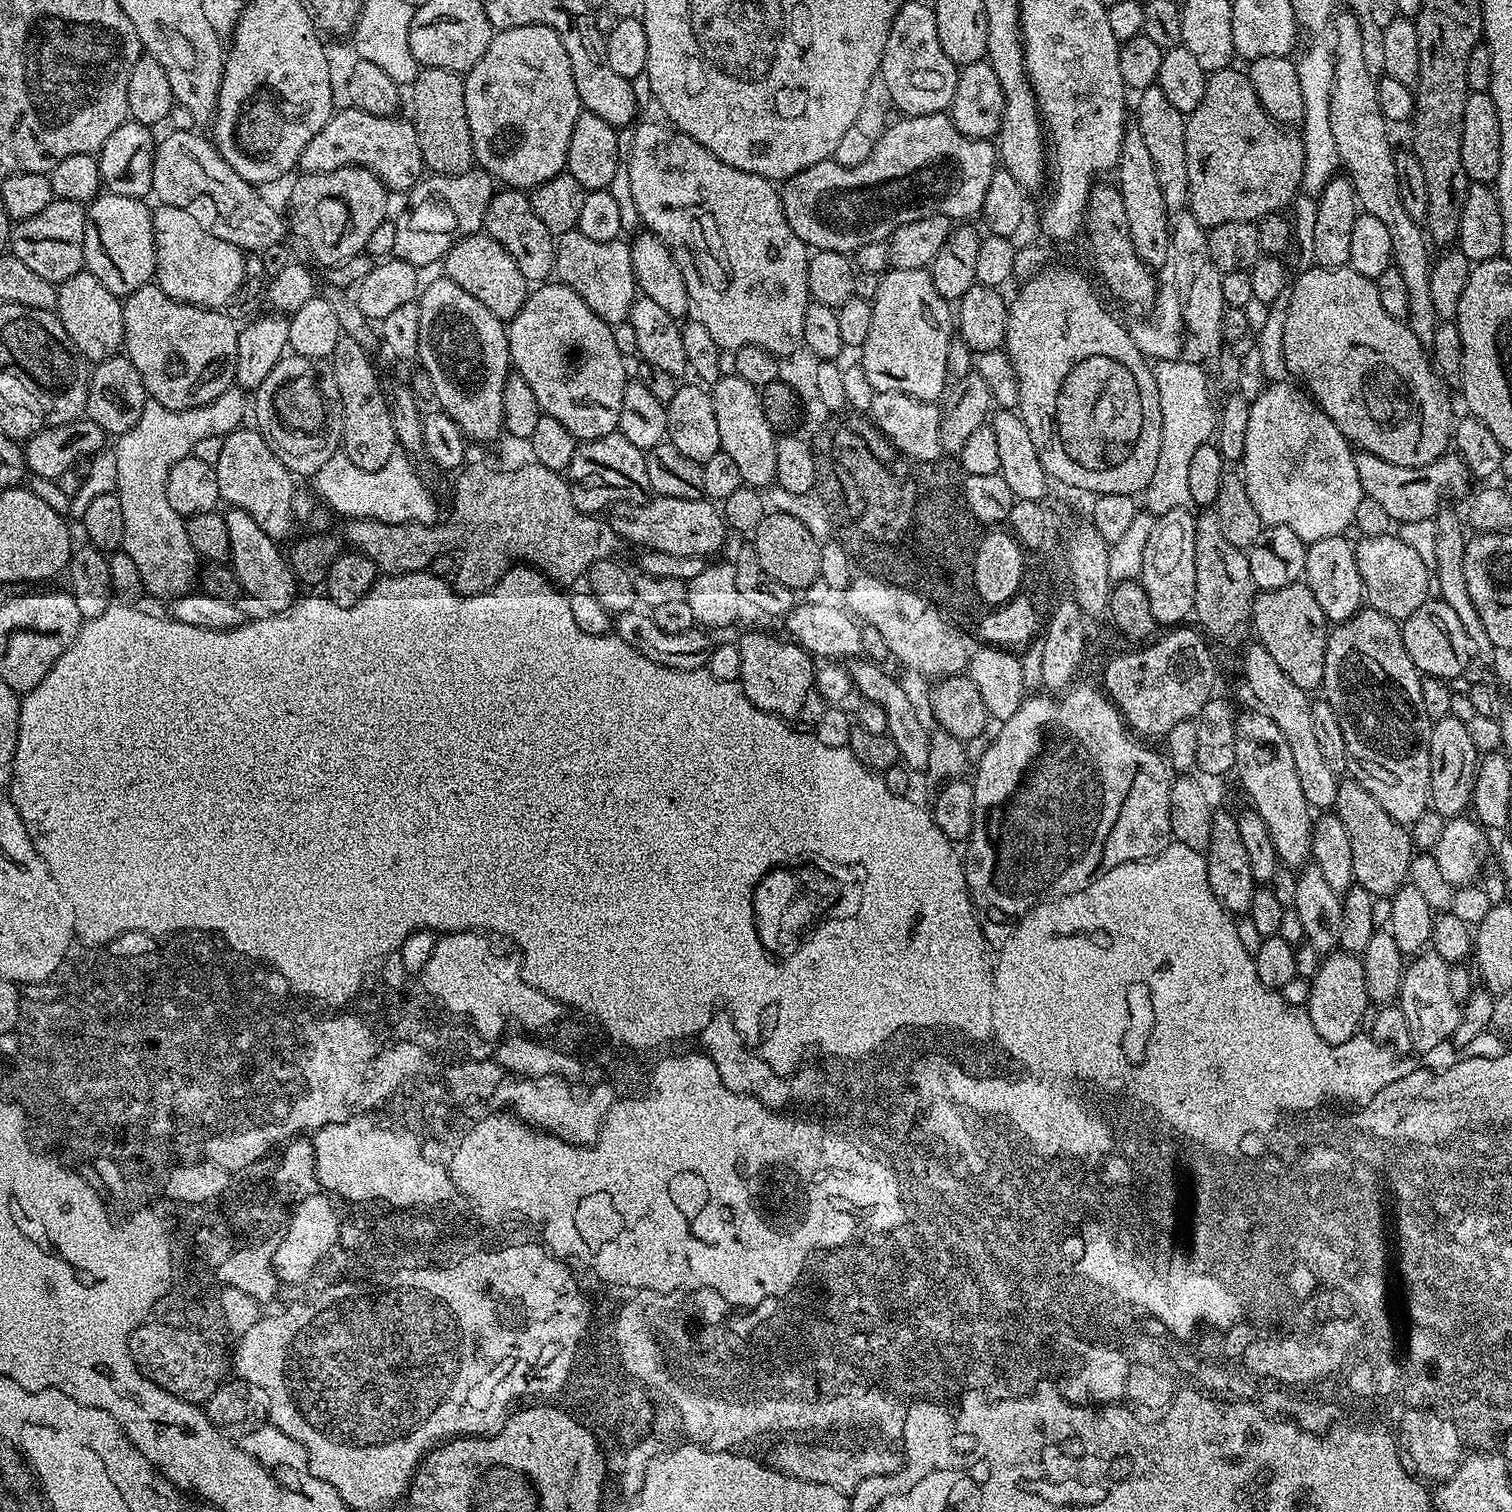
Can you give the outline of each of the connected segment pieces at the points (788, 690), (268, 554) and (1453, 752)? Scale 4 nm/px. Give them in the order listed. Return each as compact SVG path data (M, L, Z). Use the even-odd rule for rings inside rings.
M748 632L738 640L741 652L741 674L739 686L758 706L758 710L772 716L792 718L804 708L808 695L814 692L814 660L799 644L791 639L779 640L764 632Z
M229 505L223 513L230 539L229 563L235 571L235 576L241 580L252 578L252 596L265 608L274 612L279 608L291 607L295 601L298 580L289 566L284 552L280 552L279 543L271 539L268 534L244 510Z
M1449 714L1435 721L1430 730L1430 797L1431 811L1446 818L1459 816L1469 811L1472 791L1476 781L1478 751L1470 740L1467 724Z

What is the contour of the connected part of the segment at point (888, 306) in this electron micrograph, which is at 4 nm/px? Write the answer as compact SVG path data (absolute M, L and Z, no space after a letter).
M892 268L880 276L878 294L872 301L870 334L859 353L858 363L877 392L901 392L936 402L946 392L946 349L953 338L954 308L938 294L931 271Z

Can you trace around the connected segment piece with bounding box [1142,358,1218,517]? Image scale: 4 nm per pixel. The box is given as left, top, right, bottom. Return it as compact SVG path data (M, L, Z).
M1187 358L1155 361L1152 373L1158 386L1158 402L1162 410L1162 442L1158 450L1158 466L1154 466L1154 478L1150 478L1142 493L1147 511L1158 517L1170 514L1170 510L1191 509L1190 461L1200 444L1213 439L1218 423L1217 405L1212 405L1212 388L1208 376L1199 368L1199 363L1191 364Z

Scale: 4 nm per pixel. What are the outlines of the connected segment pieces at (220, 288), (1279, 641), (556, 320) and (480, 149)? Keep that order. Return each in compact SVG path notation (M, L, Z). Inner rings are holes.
M160 204L152 213L152 225L154 226L154 242L156 243L156 274L155 283L170 298L180 302L193 304L199 308L223 309L228 305L241 284L245 283L245 253L236 248L230 242L222 242L222 238L214 238L186 210L178 210L178 206Z
M1297 582L1269 592L1257 591L1255 600L1252 601L1250 628L1256 631L1255 639L1268 651L1270 658L1278 662L1278 667L1285 672L1286 678L1290 678L1290 682L1294 682L1294 686L1311 693L1312 688L1319 689L1323 685L1330 622L1322 614L1322 606L1318 606L1318 601L1314 598L1314 594L1310 594L1307 584Z
M544 282L539 285L537 290L529 291L528 300L522 306L522 310L518 310L518 314L507 325L508 329L508 355L510 364L513 369L522 377L526 378L530 390L534 390L534 398L538 398L538 406L541 413L546 416L558 418L558 422L562 422L562 426L566 426L566 430L570 430L570 434L576 436L577 441L597 440L603 436L613 435L619 429L620 415L622 414L622 394L626 390L630 373L626 365L626 358L618 350L617 343L614 342L614 334L612 333L612 325L606 323L602 318L598 318L598 314L594 314L594 310L590 310L590 306L586 306L586 302L582 302L582 298L578 298L578 294L574 294L574 290L570 290L565 284L559 282Z
M518 26L496 32L486 54L464 76L466 118L470 122L470 138L475 163L489 176L512 190L531 190L542 182L550 182L565 171L570 150L570 134L578 122L582 105L574 82L570 58L550 26Z

